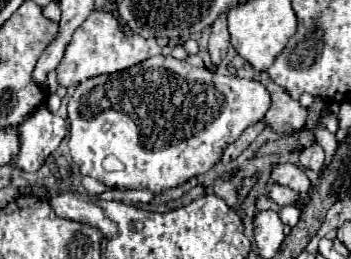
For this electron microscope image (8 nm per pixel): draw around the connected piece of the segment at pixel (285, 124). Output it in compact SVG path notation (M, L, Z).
M268 76L262 80L262 84L268 88L272 96L272 106L266 112L268 126L278 134L288 134L292 130L304 128L304 122L308 118L308 108L300 106L298 100L290 98L290 94L282 86L274 84Z

